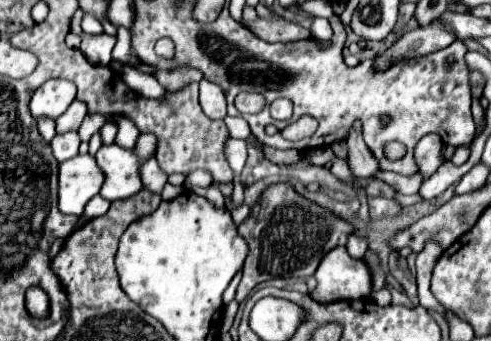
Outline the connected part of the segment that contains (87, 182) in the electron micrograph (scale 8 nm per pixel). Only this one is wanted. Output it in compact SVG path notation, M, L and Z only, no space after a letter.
M89 154L59 164L59 210L81 216L85 204L99 192L103 172Z

